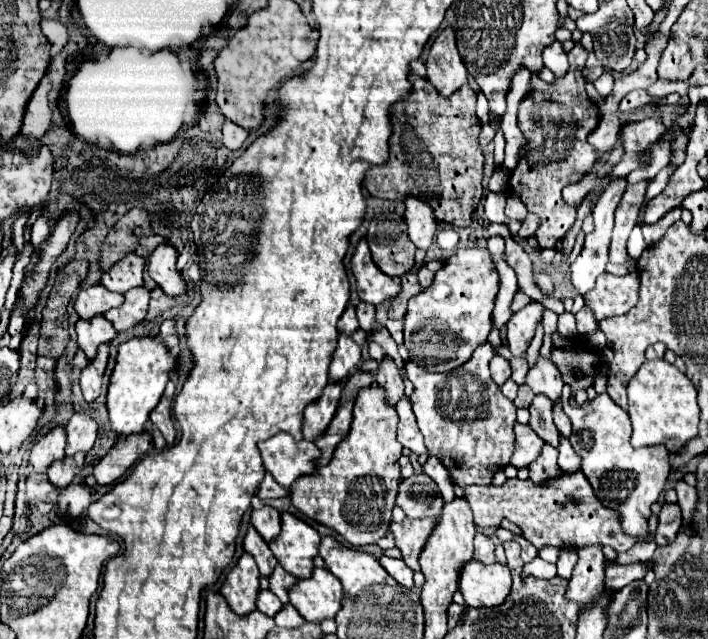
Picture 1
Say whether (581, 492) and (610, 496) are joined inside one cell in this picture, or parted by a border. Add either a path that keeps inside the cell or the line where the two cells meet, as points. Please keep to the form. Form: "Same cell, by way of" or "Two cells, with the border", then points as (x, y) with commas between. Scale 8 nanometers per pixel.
Two cells, with the border (583, 472), (591, 483), (597, 498), (605, 506), (617, 510), (620, 514), (620, 523), (623, 530), (629, 536), (638, 539), (638, 541)

